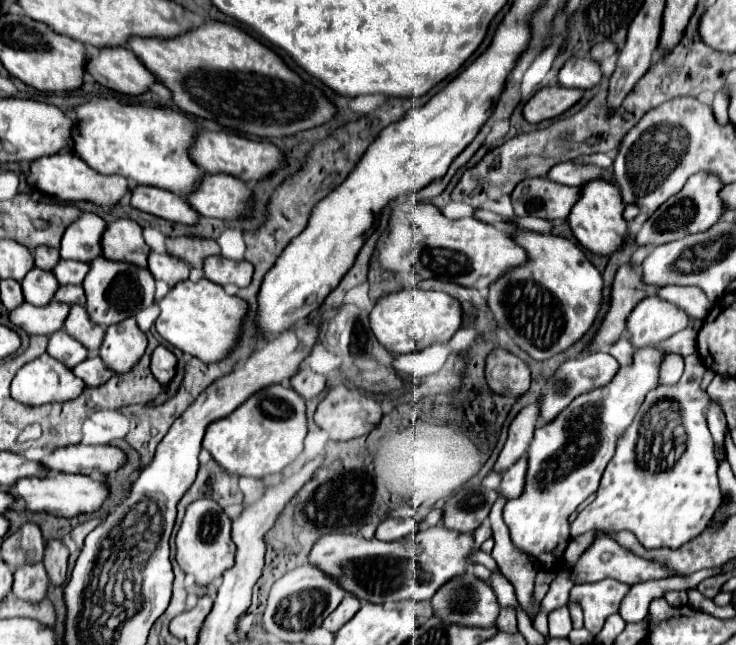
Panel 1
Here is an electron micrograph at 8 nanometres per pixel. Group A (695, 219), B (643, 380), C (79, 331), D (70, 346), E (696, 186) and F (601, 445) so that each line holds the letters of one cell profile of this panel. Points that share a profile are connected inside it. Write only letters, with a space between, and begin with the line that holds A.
A E
B F
C
D

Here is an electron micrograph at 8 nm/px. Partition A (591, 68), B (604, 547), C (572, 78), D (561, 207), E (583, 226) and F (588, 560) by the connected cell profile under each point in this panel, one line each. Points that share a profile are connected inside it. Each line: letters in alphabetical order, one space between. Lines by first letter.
A C
B F
D
E

